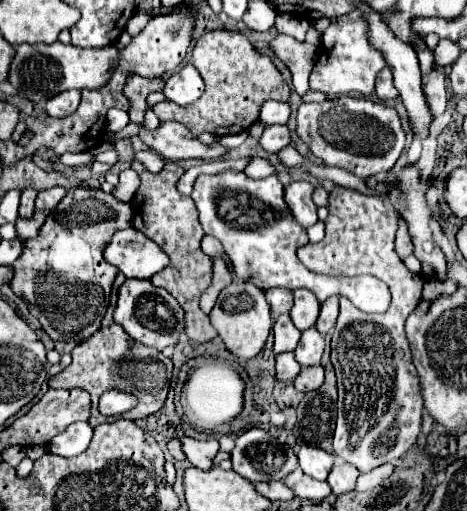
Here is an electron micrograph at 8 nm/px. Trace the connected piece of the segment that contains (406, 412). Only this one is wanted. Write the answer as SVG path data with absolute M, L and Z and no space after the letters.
M334 186L328 196L328 212L330 214L324 222L324 240L318 244L306 244L298 250L302 264L308 270L326 276L372 274L386 282L392 294L392 304L386 314L366 314L346 298L340 298L338 316L338 298L328 298L322 302L316 322L316 330L320 334L328 334L336 324L330 354L338 376L334 454L356 466L360 472L370 472L406 454L420 434L424 400L420 394L420 378L412 364L410 346L404 334L404 324L422 300L424 280L418 274L412 274L394 252L398 214L386 206L384 198Z

